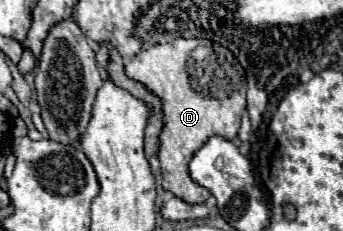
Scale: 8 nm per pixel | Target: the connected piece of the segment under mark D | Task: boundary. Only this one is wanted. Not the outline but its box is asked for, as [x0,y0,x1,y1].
[124,39,246,205]

